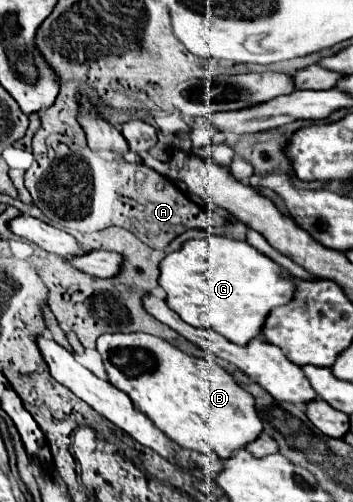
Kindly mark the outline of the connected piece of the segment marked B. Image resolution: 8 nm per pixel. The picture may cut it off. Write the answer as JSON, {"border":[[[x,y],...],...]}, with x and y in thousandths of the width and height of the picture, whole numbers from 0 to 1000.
{"border":[[[416,663],[286,667],[275,675],[275,699],[292,711],[309,759],[354,779],[456,859],[473,859],[484,875],[507,875],[518,890],[552,890],[552,898],[575,902],[592,890],[626,914],[649,914],[717,882],[745,859],[717,787],[671,767],[609,719],[541,711]]]}

